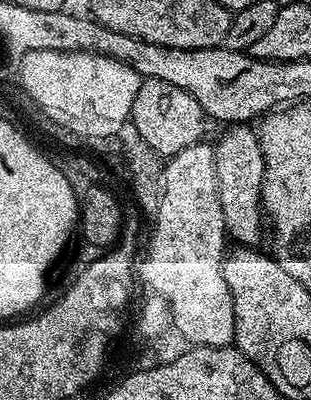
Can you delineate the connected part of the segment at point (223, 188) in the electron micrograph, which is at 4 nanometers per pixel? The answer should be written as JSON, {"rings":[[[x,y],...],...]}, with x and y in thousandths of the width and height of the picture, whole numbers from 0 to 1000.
{"rings":[[[756,308],[746,310],[733,323],[740,323],[736,330],[730,330],[704,353],[701,358],[691,358],[688,375],[691,375],[691,425],[698,428],[698,448],[701,448],[701,495],[711,498],[711,528],[714,538],[723,545],[723,575],[733,583],[733,595],[756,605],[759,610],[768,610],[772,615],[804,615],[820,618],[833,613],[833,603],[842,598],[849,600],[852,593],[852,578],[846,583],[842,568],[849,573],[852,568],[852,538],[842,528],[842,468],[846,468],[846,453],[849,453],[849,383],[839,378],[836,368],[836,353],[833,340],[823,333],[823,325],[788,308]]]}

